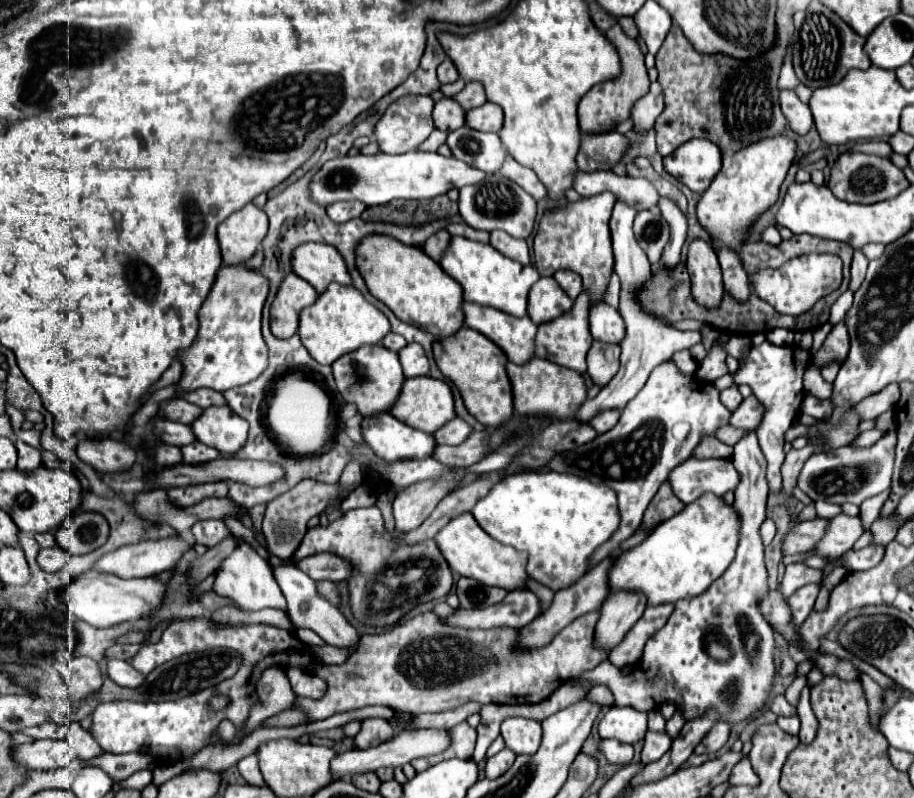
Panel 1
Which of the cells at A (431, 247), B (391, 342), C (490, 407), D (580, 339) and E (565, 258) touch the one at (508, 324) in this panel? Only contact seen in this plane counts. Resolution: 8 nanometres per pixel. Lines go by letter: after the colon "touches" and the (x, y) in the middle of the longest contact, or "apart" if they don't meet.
A: apart
B: apart
C: touches (489, 339)
D: touches (534, 340)
E: apart

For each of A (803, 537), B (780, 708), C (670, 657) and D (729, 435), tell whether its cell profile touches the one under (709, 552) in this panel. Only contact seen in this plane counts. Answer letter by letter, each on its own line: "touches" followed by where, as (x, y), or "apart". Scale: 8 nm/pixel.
A: apart
B: apart
C: touches (729, 564)
D: apart

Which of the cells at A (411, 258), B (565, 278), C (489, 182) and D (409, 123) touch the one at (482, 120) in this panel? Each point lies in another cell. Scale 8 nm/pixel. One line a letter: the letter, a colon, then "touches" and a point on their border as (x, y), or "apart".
A: apart
B: apart
C: apart
D: apart

